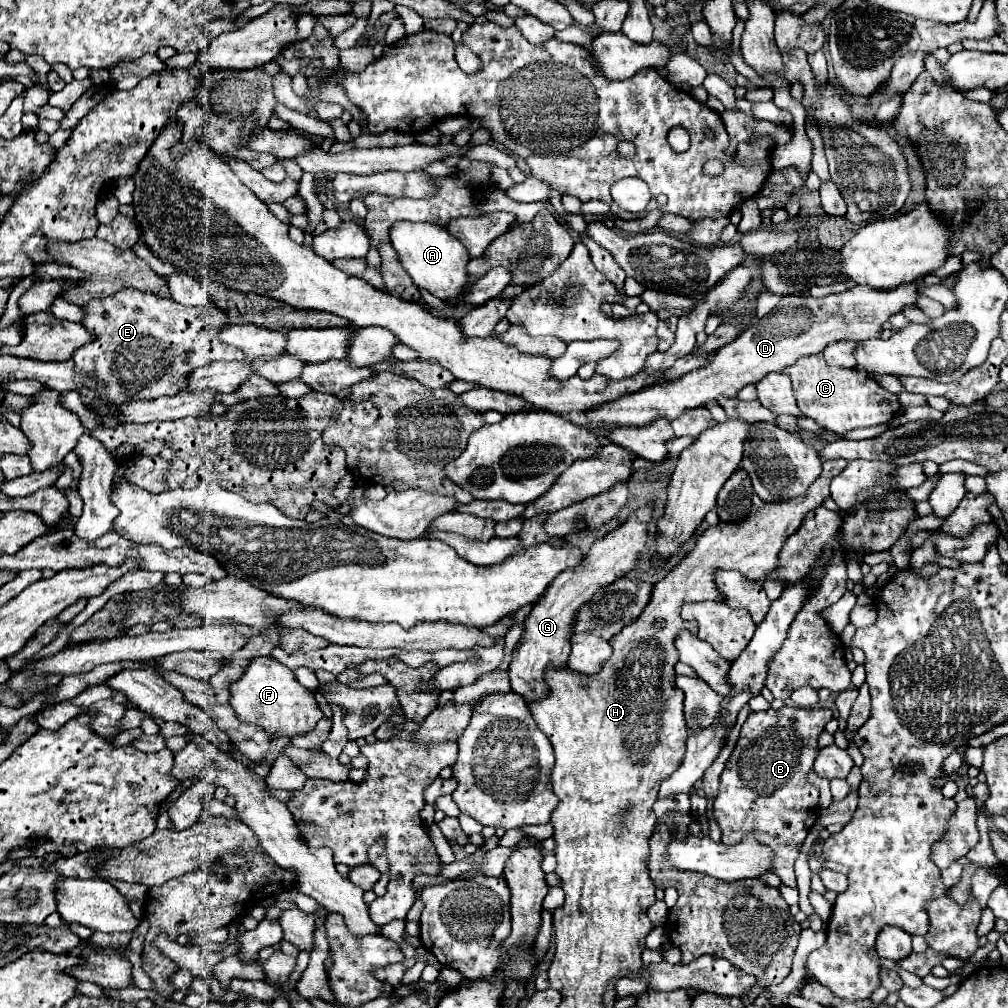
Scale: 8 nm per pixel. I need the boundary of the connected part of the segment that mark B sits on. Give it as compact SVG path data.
M788 709L788 727L754 727L750 719L740 729L740 739L726 769L714 801L714 817L726 845L738 843L748 831L756 831L760 843L774 851L774 873L784 885L796 887L794 863L806 833L818 821L818 789L806 779L818 753L818 735L832 719L832 709Z

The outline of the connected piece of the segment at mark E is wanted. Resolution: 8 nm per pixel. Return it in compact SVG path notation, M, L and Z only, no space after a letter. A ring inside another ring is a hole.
M120 289L114 295L82 305L82 325L96 333L98 341L78 349L72 357L76 373L94 375L104 387L76 389L84 407L94 409L94 399L110 407L114 421L124 421L120 411L112 409L128 401L150 401L156 397L176 395L188 385L188 373L216 359L244 359L244 351L224 345L218 339L220 325L228 325L228 317L216 305L186 307L172 299L162 299L154 293L138 289Z

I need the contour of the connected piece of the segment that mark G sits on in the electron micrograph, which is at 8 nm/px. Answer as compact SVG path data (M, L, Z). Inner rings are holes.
M640 507L624 525L616 531L610 531L606 537L598 539L590 553L584 557L582 565L570 571L560 573L554 583L548 587L546 595L532 607L530 615L526 617L526 627L522 633L520 643L512 655L512 669L508 669L512 691L526 699L526 703L540 701L548 693L548 685L544 681L544 671L548 665L554 669L566 667L570 655L570 637L572 637L572 623L574 613L588 601L592 595L602 589L604 585L624 577L638 561L640 553L646 549L648 543L648 525L650 525L650 509Z

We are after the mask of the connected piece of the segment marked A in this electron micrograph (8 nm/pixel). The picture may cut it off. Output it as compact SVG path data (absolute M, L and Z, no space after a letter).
M402 221L392 227L390 239L392 239L392 247L396 249L402 261L402 267L412 277L414 285L430 291L434 297L442 301L456 299L460 293L464 293L464 289L468 287L468 277L470 277L468 267L466 267L470 257L464 245L456 237L452 237L446 229L434 223Z

